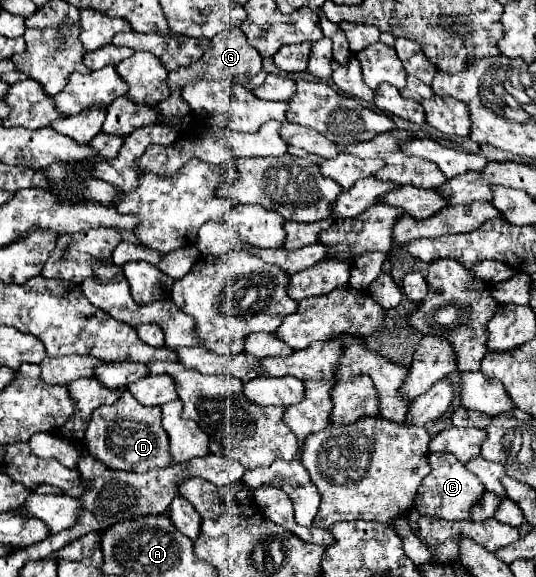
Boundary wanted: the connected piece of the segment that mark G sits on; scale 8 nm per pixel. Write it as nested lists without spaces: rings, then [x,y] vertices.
[[[226,30],[222,34],[216,34],[212,40],[210,40],[210,48],[204,52],[204,56],[186,66],[186,68],[178,68],[174,72],[168,72],[168,88],[170,88],[170,98],[162,100],[158,106],[156,106],[156,114],[164,120],[174,120],[174,118],[182,118],[190,112],[190,108],[186,106],[186,102],[182,102],[182,96],[180,96],[180,90],[184,86],[184,82],[190,82],[194,78],[206,78],[206,80],[232,80],[232,82],[238,82],[238,84],[246,84],[250,78],[254,78],[262,68],[262,58],[258,54],[258,50],[254,50],[254,46],[250,46],[246,42],[246,36],[240,32],[240,30]]]

